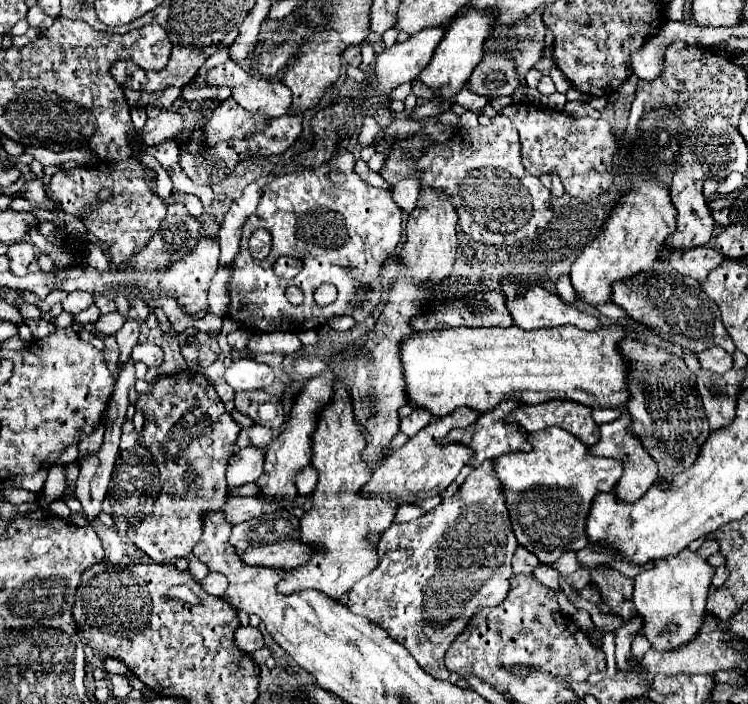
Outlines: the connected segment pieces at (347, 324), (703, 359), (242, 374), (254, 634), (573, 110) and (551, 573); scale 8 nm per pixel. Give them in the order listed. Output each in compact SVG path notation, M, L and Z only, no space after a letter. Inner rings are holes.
M340 315L340 317L332 317L330 321L328 321L328 325L332 327L332 329L336 329L336 331L348 331L348 329L352 329L354 327L354 319L350 317L350 315Z
M710 347L708 351L702 351L696 357L700 361L700 367L706 369L706 371L710 371L710 373L724 375L726 371L732 369L732 355L728 355L720 347Z
M244 357L244 359L234 361L226 369L224 379L234 387L234 391L242 391L242 389L266 389L274 381L274 371L268 365L258 363L256 359Z
M238 627L236 629L236 647L244 653L254 653L264 647L264 637L256 627Z
M578 101L566 103L566 113L572 115L572 117L594 117L594 119L600 117L600 113L598 113L594 107L582 105L582 103L578 103Z
M538 565L536 571L534 571L534 577L536 577L540 583L544 583L546 587L554 585L556 589L558 589L558 585L560 585L560 581L562 581L562 575L560 575L556 569L550 569L548 565Z

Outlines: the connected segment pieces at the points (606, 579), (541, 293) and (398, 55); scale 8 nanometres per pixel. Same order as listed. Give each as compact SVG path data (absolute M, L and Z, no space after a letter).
M596 567L590 573L590 581L594 587L598 587L602 601L610 607L612 615L618 615L624 621L634 619L634 603L632 603L632 581L624 577L620 571L614 571L610 567Z
M504 283L504 291L512 295L508 299L508 309L512 313L514 325L522 329L542 329L542 327L560 327L560 325L574 325L578 329L594 331L602 327L602 321L594 315L578 311L572 305L564 305L558 295L548 293L542 287L530 287L520 295L516 285Z
M444 27L420 31L408 37L404 43L396 43L392 49L386 49L376 59L376 77L368 85L374 93L390 93L402 83L412 81L420 71L430 63L434 49L444 37Z

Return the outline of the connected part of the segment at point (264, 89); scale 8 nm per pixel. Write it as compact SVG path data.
M226 61L206 73L208 87L228 87L232 97L244 109L264 115L284 115L292 103L292 93L282 83L270 83L266 79L250 75L236 61Z

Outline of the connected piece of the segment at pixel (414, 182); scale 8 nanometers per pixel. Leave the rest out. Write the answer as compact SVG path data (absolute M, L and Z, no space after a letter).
M406 177L406 179L398 181L392 187L392 199L398 203L398 207L404 213L412 213L412 209L416 207L416 199L418 199L418 179Z

